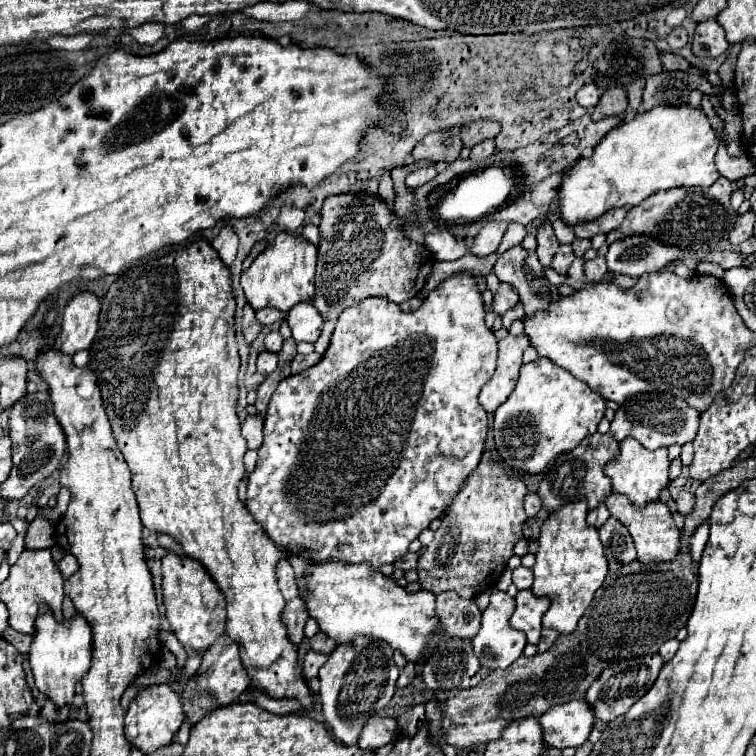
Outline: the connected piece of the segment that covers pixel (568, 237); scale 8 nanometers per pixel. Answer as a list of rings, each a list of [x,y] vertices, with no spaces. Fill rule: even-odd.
[[[561,217],[553,219],[553,229],[555,229],[555,235],[557,235],[557,239],[559,239],[561,245],[571,245],[573,243],[573,239],[575,239],[573,229]]]

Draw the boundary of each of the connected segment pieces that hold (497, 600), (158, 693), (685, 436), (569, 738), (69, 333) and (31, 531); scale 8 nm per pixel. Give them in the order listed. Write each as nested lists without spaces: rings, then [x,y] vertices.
[[[497,587],[491,589],[489,607],[483,611],[481,627],[479,627],[477,635],[473,637],[473,651],[475,651],[477,659],[481,661],[481,665],[487,669],[507,669],[513,661],[517,661],[521,657],[521,653],[527,645],[525,633],[521,633],[509,625],[513,611],[515,611],[515,599]]]
[[[153,685],[141,691],[135,701],[131,701],[129,711],[125,715],[125,737],[141,753],[153,753],[155,749],[165,747],[175,739],[183,721],[185,721],[185,711],[181,697],[175,695],[169,685]]]
[[[635,393],[617,411],[611,421],[611,433],[617,441],[625,437],[637,439],[647,449],[659,449],[669,445],[685,445],[695,439],[699,429],[699,411],[669,393]]]
[[[583,699],[553,705],[539,717],[547,747],[581,747],[593,729],[593,709]]]
[[[77,291],[63,311],[61,325],[61,351],[75,355],[81,349],[89,349],[99,329],[99,299],[91,291]]]
[[[37,515],[35,521],[27,529],[25,547],[29,547],[29,549],[35,549],[35,547],[51,549],[55,543],[57,543],[55,541],[55,529],[53,529],[51,521],[47,517],[43,517],[43,515]]]

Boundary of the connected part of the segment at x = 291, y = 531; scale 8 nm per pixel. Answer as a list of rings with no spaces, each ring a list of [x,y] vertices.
[[[467,271],[441,281],[441,285],[427,295],[415,313],[403,313],[399,305],[389,299],[365,299],[341,313],[331,337],[331,345],[321,361],[299,375],[289,375],[273,393],[267,409],[263,429],[265,439],[259,449],[259,461],[247,483],[247,509],[279,547],[311,563],[341,559],[345,563],[369,563],[373,569],[379,569],[383,563],[401,559],[407,553],[409,543],[417,539],[419,533],[445,511],[457,489],[463,485],[465,477],[479,465],[481,453],[485,449],[487,411],[479,405],[477,397],[483,385],[495,373],[497,339],[493,331],[487,329],[483,317],[485,305],[477,287],[477,279]]]

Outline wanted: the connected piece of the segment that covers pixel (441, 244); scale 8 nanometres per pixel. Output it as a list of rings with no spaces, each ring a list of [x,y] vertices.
[[[435,229],[427,233],[425,245],[439,261],[455,261],[467,253],[467,245],[463,241],[455,241],[447,229]]]

